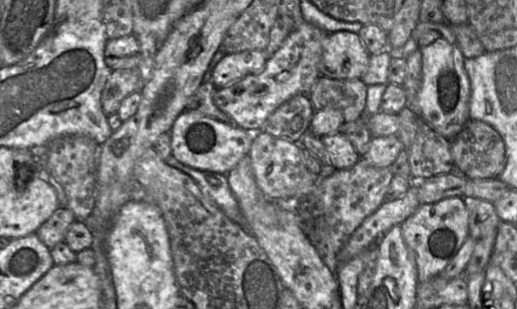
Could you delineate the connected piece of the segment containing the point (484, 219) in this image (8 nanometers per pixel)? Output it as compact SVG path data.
M463 197L463 200L468 211L469 236L478 241L497 235L501 220L493 203L473 197Z

